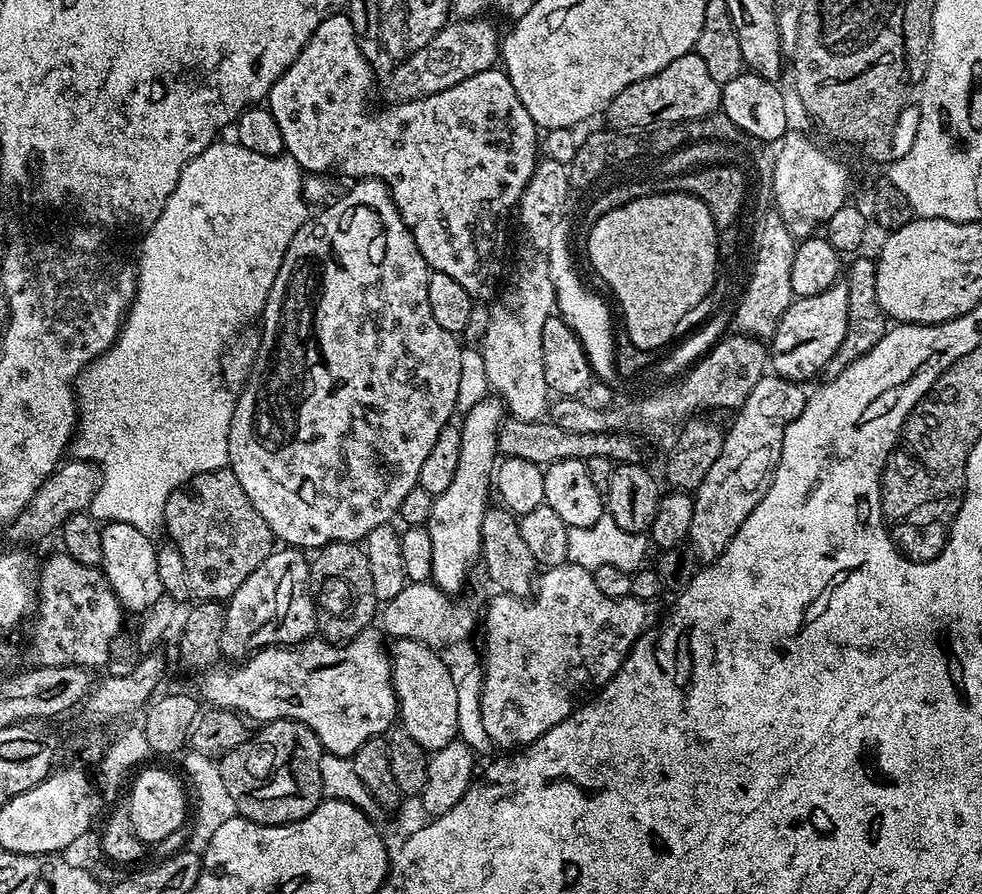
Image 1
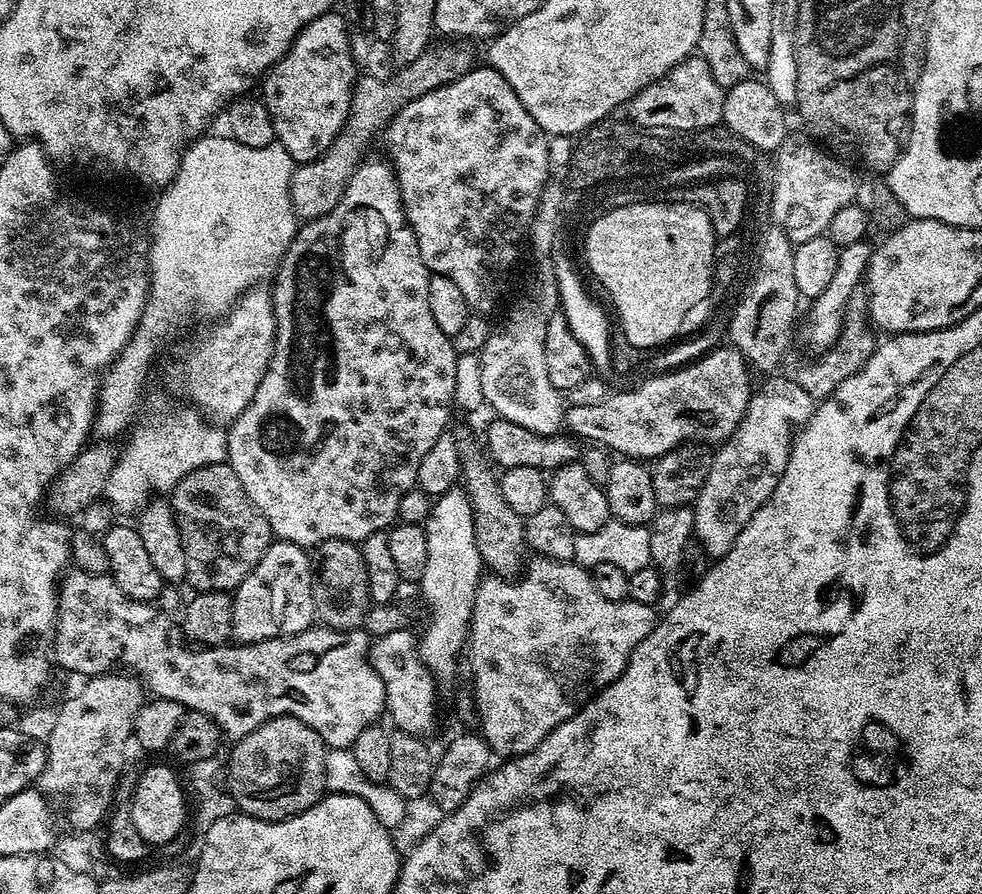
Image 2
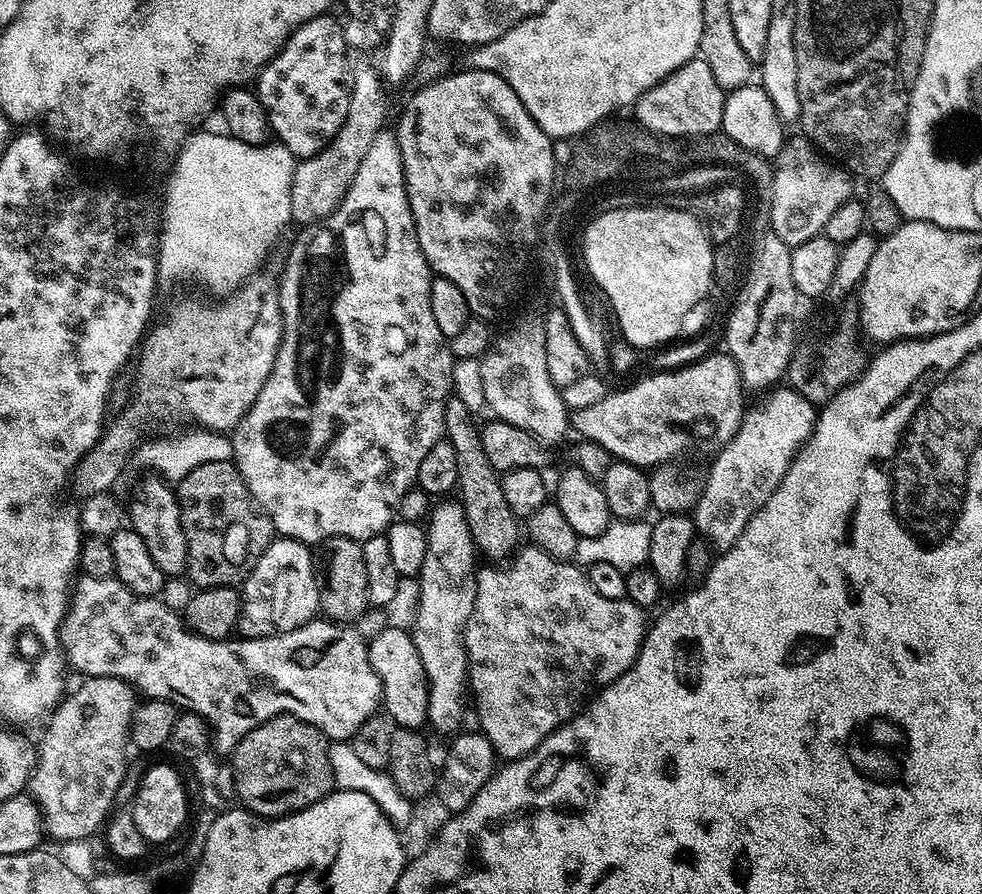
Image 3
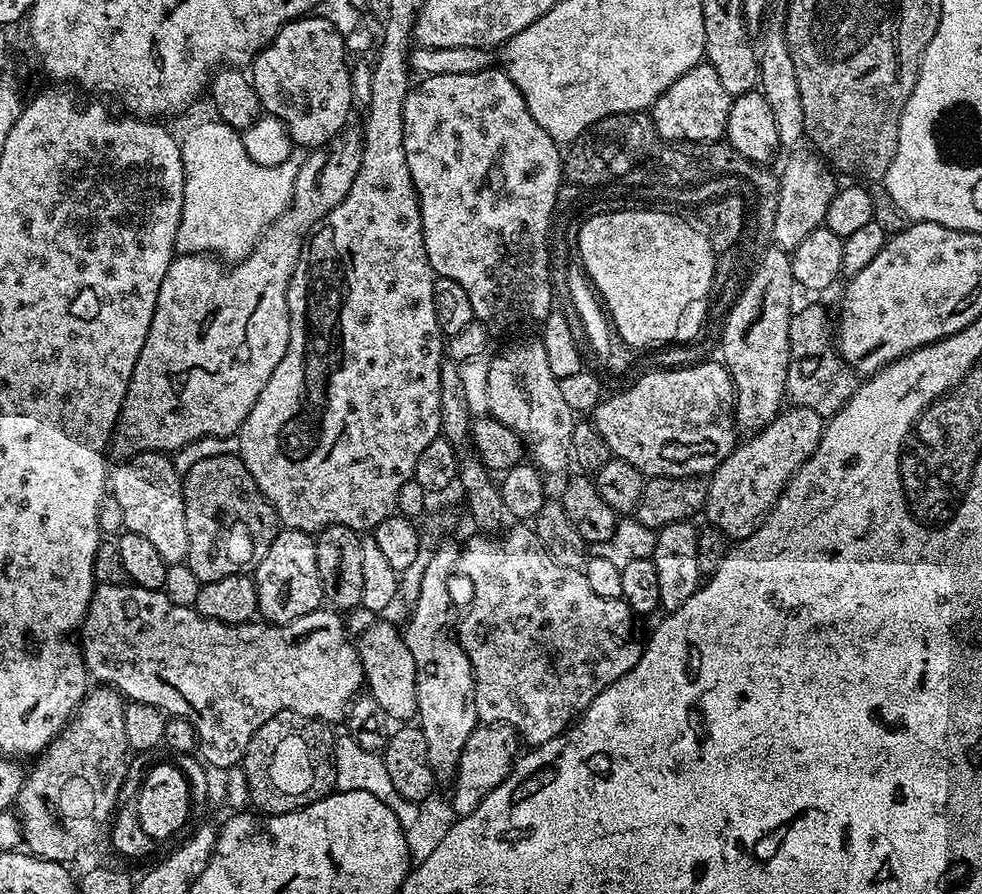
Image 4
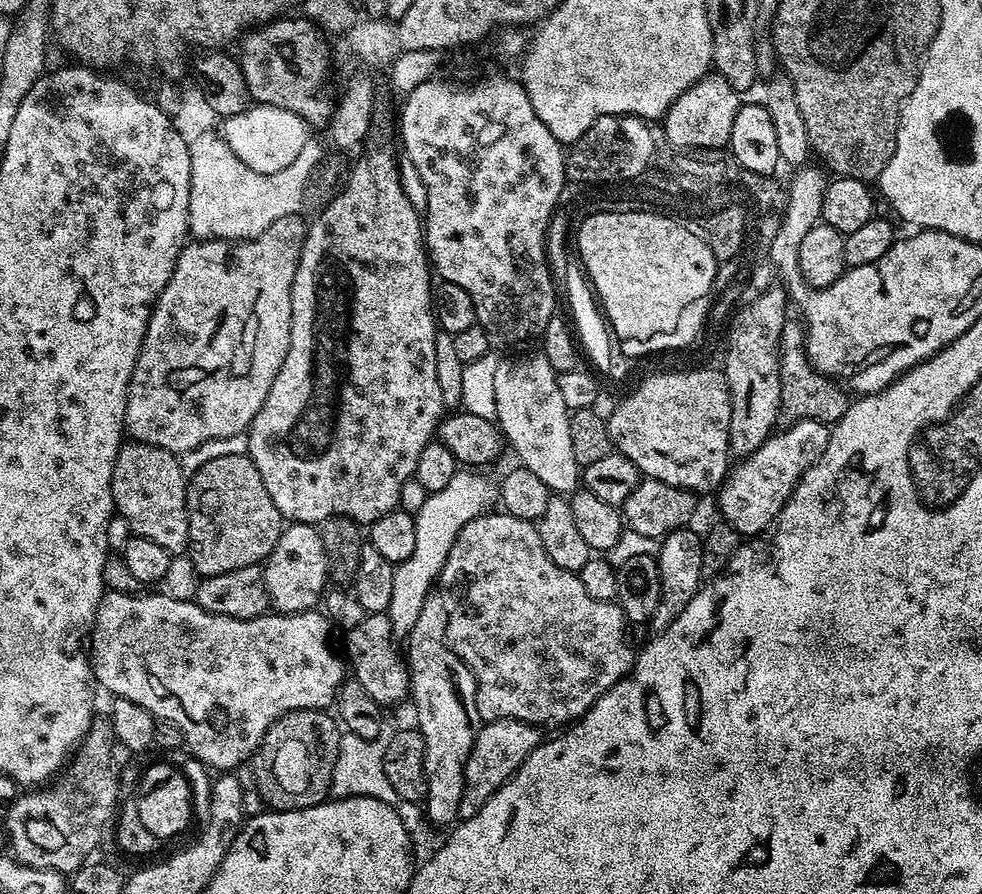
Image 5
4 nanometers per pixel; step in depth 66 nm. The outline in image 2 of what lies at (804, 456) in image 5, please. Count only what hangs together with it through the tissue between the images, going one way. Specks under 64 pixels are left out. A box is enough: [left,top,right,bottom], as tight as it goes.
[692,374,814,558]

